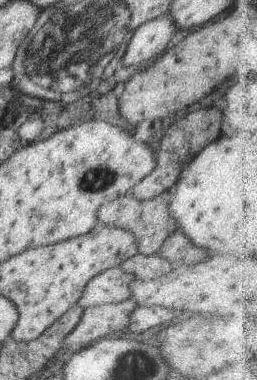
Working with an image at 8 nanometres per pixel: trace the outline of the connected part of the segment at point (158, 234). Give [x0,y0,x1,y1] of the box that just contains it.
[97,189,177,254]

